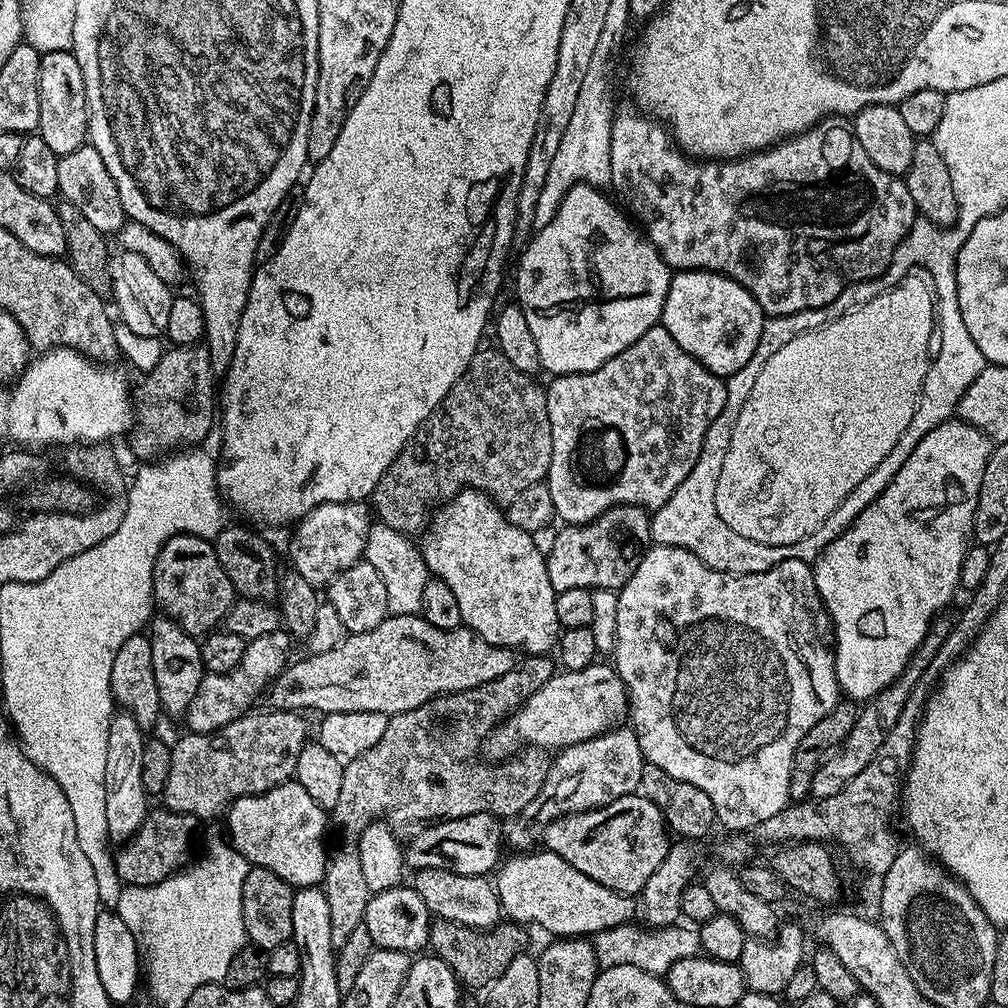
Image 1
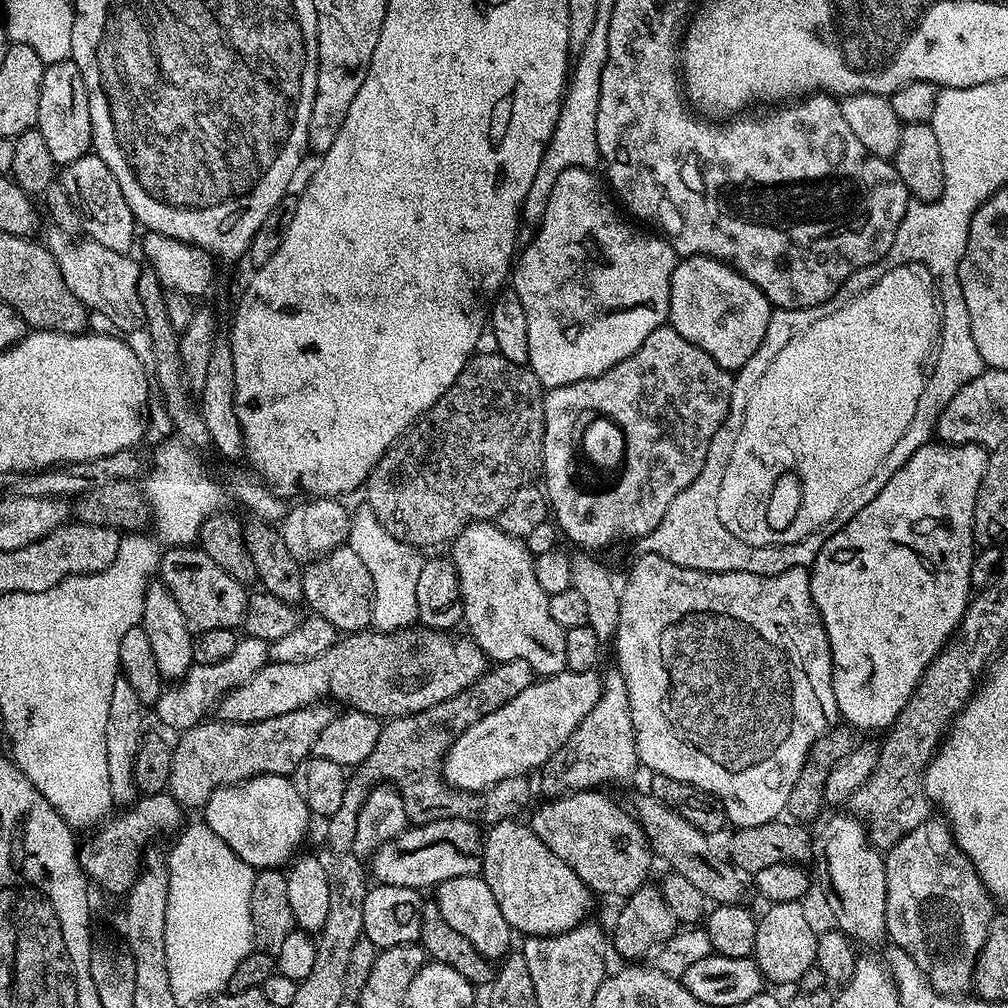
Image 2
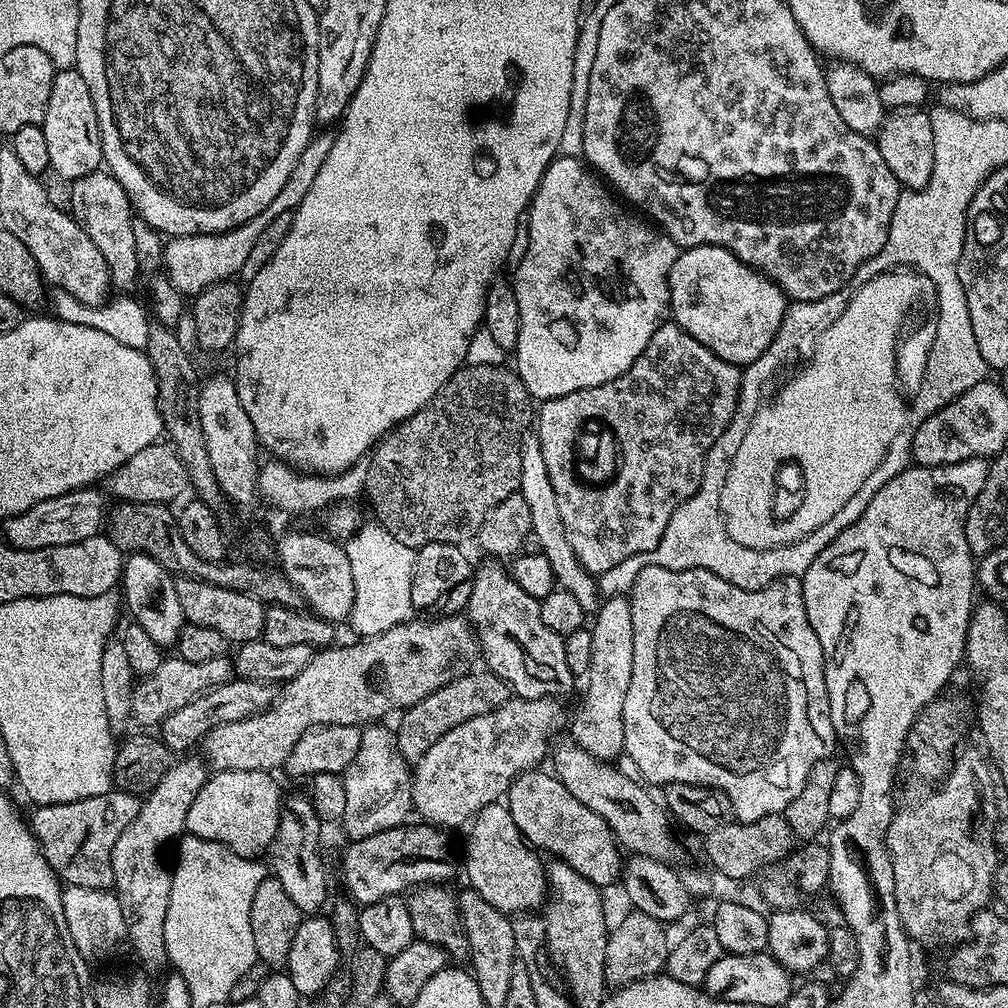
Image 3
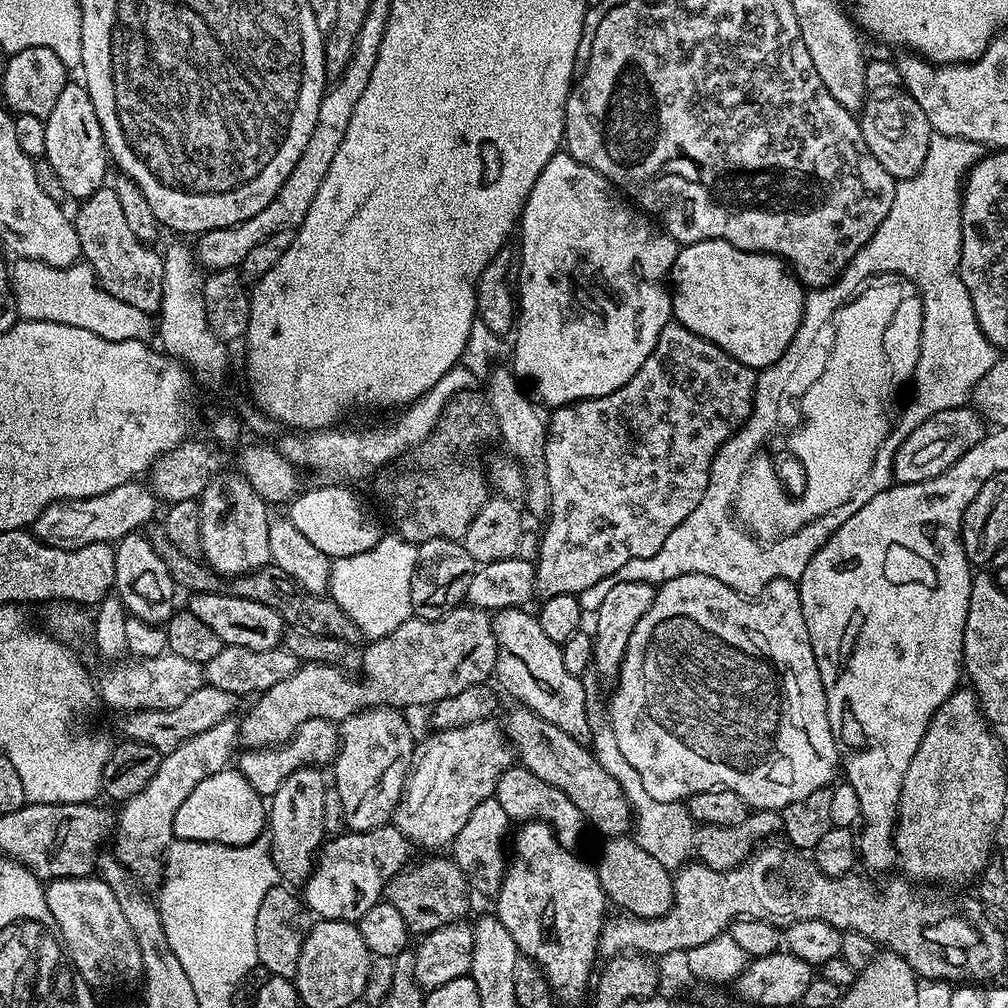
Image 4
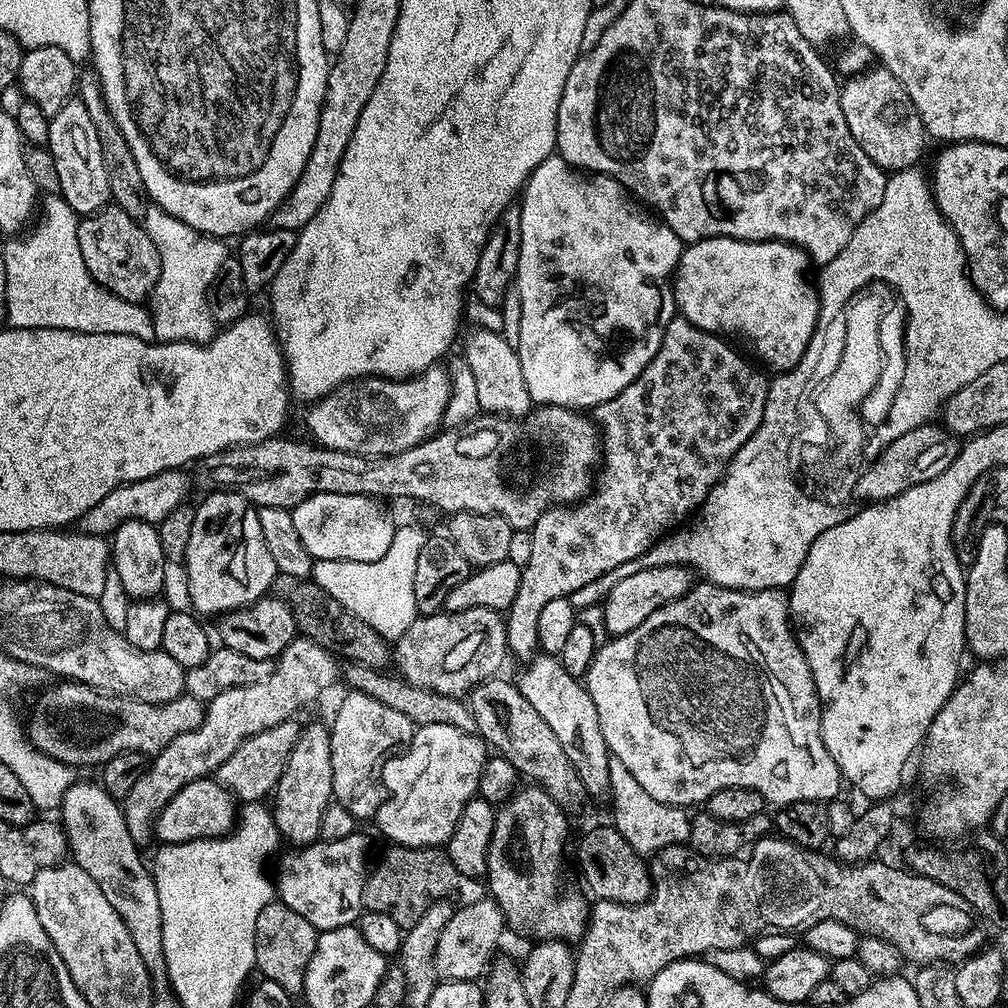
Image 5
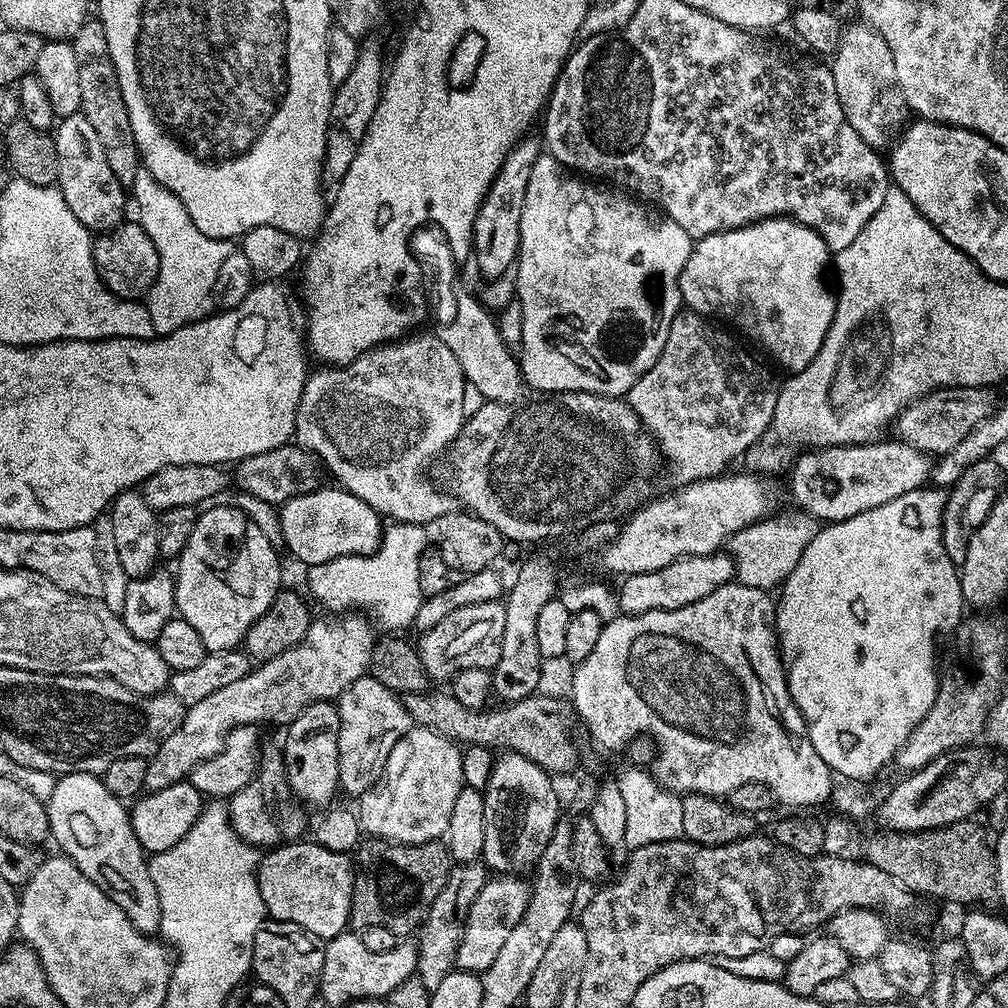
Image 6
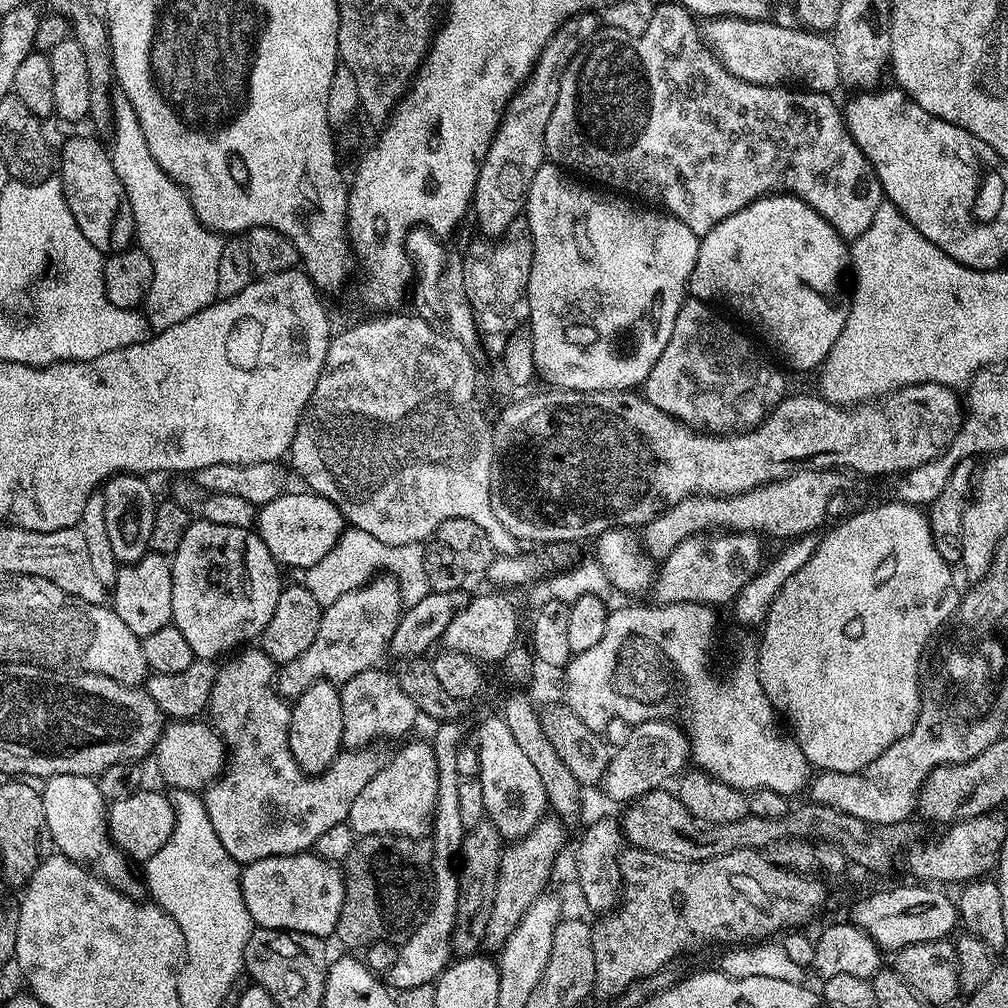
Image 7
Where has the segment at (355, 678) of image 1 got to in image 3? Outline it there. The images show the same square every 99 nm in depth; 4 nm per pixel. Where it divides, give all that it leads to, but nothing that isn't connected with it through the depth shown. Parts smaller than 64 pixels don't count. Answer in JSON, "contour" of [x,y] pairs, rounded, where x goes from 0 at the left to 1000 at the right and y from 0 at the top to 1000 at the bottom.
{"contour":[[[231,673],[220,681],[209,683],[204,688],[192,692],[192,696],[185,696],[173,708],[169,708],[157,720],[157,729],[172,748],[183,748],[186,742],[199,737],[203,730],[216,720],[224,720],[224,716],[240,716],[240,712],[255,710],[270,700],[276,689],[275,684],[269,679]]]}

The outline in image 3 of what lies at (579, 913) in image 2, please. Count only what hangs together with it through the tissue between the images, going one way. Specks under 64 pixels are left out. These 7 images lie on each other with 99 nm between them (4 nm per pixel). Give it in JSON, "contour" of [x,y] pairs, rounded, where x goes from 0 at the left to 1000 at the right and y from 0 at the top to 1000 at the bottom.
{"contour":[[[503,797],[483,798],[474,809],[468,811],[462,824],[464,834],[460,837],[460,845],[458,841],[458,865],[464,868],[468,876],[465,877],[467,884],[478,887],[478,891],[482,891],[490,903],[501,907],[523,907],[541,896],[546,885],[541,854],[535,853],[537,850],[522,836],[514,819],[510,819],[510,812],[506,812]]]}

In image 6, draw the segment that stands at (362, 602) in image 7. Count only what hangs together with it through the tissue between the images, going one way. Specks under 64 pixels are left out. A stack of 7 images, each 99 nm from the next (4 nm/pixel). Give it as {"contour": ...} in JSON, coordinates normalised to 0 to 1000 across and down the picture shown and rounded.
{"contour":[[[353,605],[329,614],[333,615],[311,614],[300,637],[251,662],[244,673],[236,673],[236,677],[220,681],[220,685],[212,685],[200,696],[189,699],[183,707],[181,720],[147,754],[144,783],[156,786],[189,771],[194,759],[212,752],[220,744],[228,724],[245,718],[285,720],[304,700],[316,694],[332,695],[355,673],[362,671],[368,664],[375,634],[370,616]]]}

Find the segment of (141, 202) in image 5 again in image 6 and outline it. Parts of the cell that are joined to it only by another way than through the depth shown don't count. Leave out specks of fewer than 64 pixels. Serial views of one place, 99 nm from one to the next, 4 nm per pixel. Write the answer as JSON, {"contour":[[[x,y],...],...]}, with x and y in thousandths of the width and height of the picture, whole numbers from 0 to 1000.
{"contour":[[[88,18],[76,30],[70,41],[73,56],[77,64],[77,81],[80,87],[80,114],[93,126],[97,141],[104,150],[105,163],[112,170],[117,181],[129,187],[139,170],[141,160],[136,142],[133,141],[132,129],[129,126],[129,115],[121,100],[120,86],[117,85],[116,70],[109,58],[104,27],[97,18]]]}

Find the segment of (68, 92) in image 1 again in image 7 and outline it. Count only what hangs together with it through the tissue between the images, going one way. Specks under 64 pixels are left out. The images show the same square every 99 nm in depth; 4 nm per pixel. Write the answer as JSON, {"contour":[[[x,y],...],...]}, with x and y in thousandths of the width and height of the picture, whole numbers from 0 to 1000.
{"contour":[[[75,135],[72,139],[64,141],[61,151],[59,148],[58,157],[58,178],[63,184],[63,195],[69,204],[69,212],[73,212],[73,220],[77,220],[77,228],[85,232],[85,240],[89,240],[89,244],[93,244],[101,252],[124,250],[132,241],[135,221],[129,204],[129,196],[125,192],[123,182],[113,169],[108,148],[104,144],[102,147],[91,135]]]}

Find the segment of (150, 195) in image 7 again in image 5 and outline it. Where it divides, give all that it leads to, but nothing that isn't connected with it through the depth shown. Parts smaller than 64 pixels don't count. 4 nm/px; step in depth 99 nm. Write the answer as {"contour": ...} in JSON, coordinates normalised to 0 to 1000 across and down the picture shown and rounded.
{"contour":[[[149,204],[141,217],[149,240],[157,248],[159,271],[149,295],[149,309],[153,319],[155,337],[165,341],[204,341],[216,328],[214,316],[206,303],[206,290],[212,280],[212,272],[220,265],[220,260],[228,256],[228,250],[221,237],[205,234],[202,230],[177,220],[173,212]]]}

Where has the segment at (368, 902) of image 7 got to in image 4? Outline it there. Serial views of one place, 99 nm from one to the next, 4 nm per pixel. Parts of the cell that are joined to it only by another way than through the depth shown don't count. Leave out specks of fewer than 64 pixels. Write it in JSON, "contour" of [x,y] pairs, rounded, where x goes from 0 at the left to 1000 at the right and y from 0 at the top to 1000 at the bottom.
{"contour":[[[443,848],[426,849],[429,849],[426,853],[414,852],[408,859],[400,861],[396,867],[387,871],[381,881],[383,896],[391,899],[395,907],[399,907],[399,915],[403,915],[405,924],[409,927],[430,925],[438,919],[457,916],[463,910],[460,908],[464,905],[464,889],[466,890],[464,872],[452,854]]]}

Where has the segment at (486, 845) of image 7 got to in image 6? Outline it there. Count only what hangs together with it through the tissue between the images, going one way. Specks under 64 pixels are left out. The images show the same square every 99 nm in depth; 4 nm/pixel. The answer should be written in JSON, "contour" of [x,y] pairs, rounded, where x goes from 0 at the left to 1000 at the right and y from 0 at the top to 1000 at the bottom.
{"contour":[[[449,856],[446,867],[442,871],[442,879],[435,883],[435,891],[427,899],[427,903],[421,909],[421,916],[415,922],[415,954],[413,955],[413,967],[417,969],[419,978],[426,982],[434,980],[450,962],[452,955],[452,940],[460,926],[460,917],[464,913],[466,899],[470,899],[470,891],[478,883],[478,879],[486,871],[485,862],[479,856],[466,857]]]}

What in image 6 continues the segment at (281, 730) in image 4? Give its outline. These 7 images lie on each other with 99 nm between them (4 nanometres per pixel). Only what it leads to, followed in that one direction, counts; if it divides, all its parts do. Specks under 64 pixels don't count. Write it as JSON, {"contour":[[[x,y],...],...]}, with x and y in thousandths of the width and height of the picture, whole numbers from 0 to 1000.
{"contour":[[[496,595],[474,597],[470,601],[458,601],[435,621],[421,627],[415,635],[415,646],[423,669],[430,675],[447,676],[458,665],[467,663],[489,664],[498,649],[498,625],[502,622],[502,605]]]}

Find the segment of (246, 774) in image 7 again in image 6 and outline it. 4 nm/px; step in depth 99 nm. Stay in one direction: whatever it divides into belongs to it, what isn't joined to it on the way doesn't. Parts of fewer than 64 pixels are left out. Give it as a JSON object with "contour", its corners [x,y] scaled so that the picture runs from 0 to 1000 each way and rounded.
{"contour":[[[263,737],[258,747],[258,756],[254,759],[254,767],[225,795],[226,811],[230,819],[246,834],[258,843],[269,843],[279,837],[297,834],[306,817],[306,810],[294,789],[288,784],[284,764],[282,763],[282,747],[277,741]]]}

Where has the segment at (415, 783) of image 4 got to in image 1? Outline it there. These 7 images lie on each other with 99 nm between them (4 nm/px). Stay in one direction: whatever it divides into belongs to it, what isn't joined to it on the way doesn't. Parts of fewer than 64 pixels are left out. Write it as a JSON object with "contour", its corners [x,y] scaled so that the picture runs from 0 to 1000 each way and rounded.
{"contour":[[[592,657],[572,667],[560,665],[555,669],[548,670],[525,694],[521,694],[520,697],[512,703],[505,716],[495,719],[495,721],[489,725],[486,731],[488,746],[492,749],[489,751],[499,751],[496,749],[498,749],[499,746],[506,745],[515,734],[521,734],[522,737],[529,738],[527,741],[532,744],[564,742],[566,738],[581,736],[589,730],[595,730],[599,726],[618,719],[624,706],[625,695],[623,692],[623,684],[606,658],[598,659],[598,657]]]}

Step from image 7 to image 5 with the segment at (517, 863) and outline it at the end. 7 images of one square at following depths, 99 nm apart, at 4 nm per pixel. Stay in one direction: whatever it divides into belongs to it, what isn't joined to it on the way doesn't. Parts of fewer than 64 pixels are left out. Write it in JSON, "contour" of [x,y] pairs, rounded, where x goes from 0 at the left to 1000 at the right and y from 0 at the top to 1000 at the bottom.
{"contour":[[[481,891],[472,893],[469,897],[460,897],[457,901],[455,898],[449,904],[446,915],[442,915],[442,923],[438,923],[438,931],[435,931],[435,938],[431,942],[434,969],[438,973],[475,973],[493,947],[492,939],[496,937],[499,925],[502,925],[500,907],[491,893]]]}

